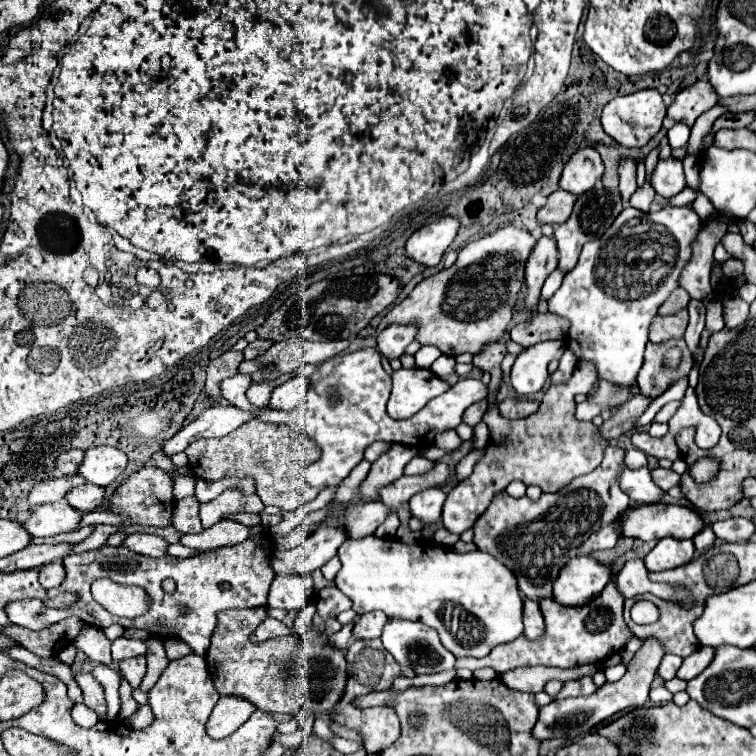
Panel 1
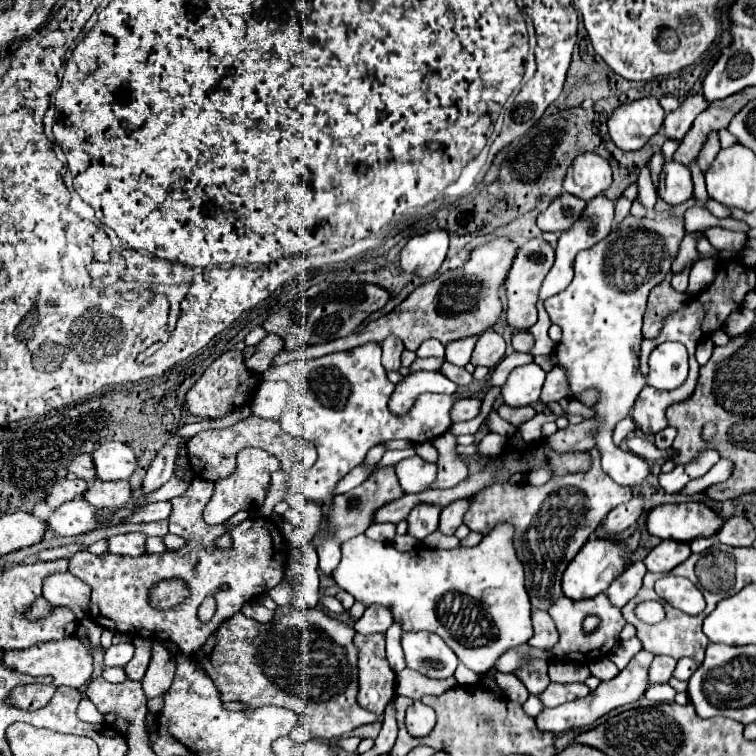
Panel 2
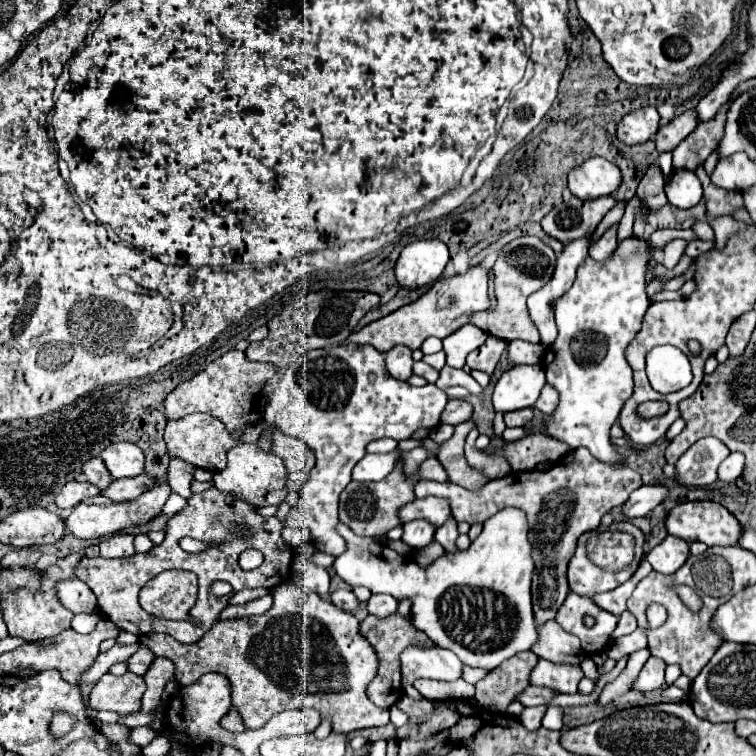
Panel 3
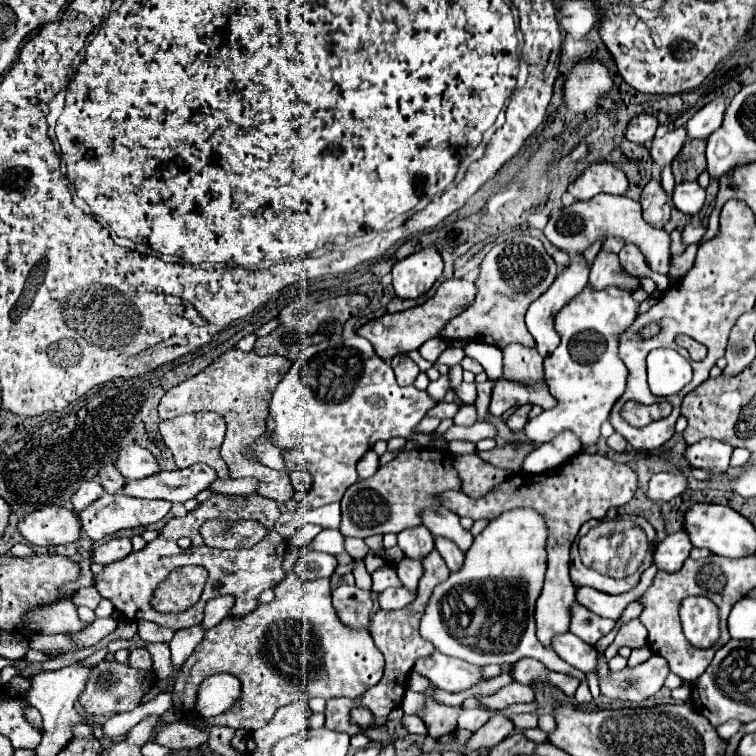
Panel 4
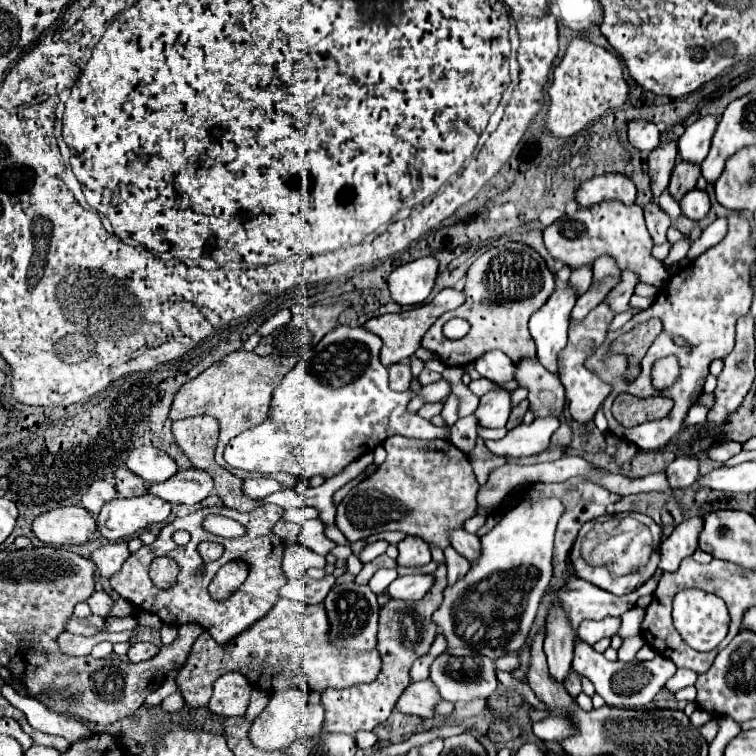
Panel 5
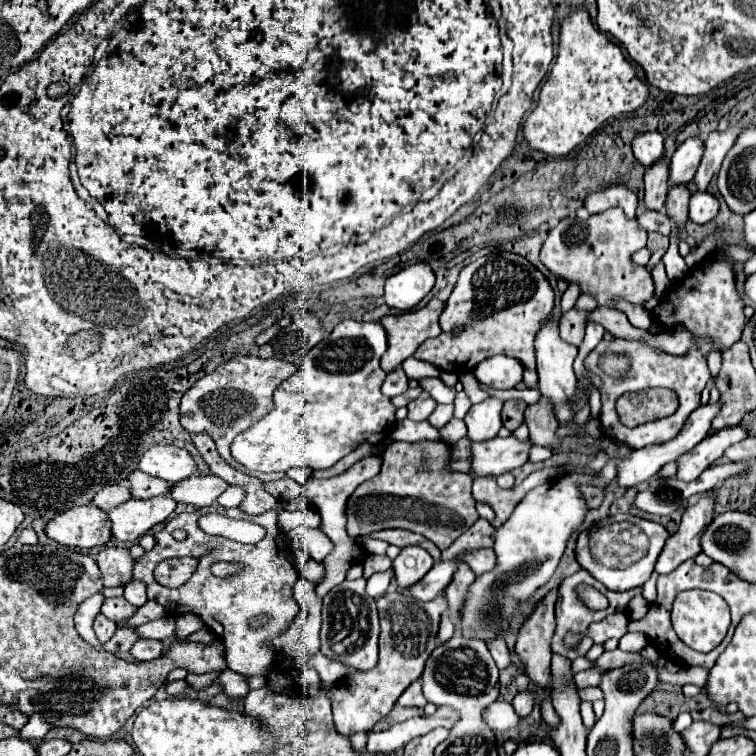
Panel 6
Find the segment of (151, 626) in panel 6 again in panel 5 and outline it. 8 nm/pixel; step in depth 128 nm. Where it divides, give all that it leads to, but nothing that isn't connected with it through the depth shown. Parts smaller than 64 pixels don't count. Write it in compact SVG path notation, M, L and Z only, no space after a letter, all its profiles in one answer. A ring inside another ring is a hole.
M62 632L58 636L58 648L62 654L68 656L86 656L90 654L90 650L94 648L94 644L102 642L102 640L110 640L110 642L128 642L130 636L134 632L118 632L118 634L110 634L110 632L100 632L94 636L76 636L70 632Z

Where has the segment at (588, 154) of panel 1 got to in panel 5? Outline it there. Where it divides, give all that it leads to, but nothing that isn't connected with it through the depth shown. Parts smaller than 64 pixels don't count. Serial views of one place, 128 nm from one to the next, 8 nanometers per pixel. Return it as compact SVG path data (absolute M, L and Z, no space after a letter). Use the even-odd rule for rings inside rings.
M602 174L602 176L594 176L586 182L580 184L580 188L576 190L576 202L584 208L602 202L606 198L614 198L614 200L622 200L624 204L634 204L636 200L636 186L634 182L624 176L624 174Z

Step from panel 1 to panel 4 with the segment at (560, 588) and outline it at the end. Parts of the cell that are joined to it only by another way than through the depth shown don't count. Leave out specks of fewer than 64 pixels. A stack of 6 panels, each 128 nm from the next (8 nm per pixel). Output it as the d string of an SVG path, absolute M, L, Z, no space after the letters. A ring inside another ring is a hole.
M576 542L572 546L572 554L570 554L570 578L572 578L574 586L576 588L590 586L590 588L600 590L600 592L606 592L606 594L622 594L622 592L628 592L630 588L634 588L638 584L638 578L640 578L640 574L646 568L648 568L648 562L644 566L640 566L638 572L634 572L632 576L626 576L624 580L612 580L610 576L602 576L598 572L592 572L592 568L586 568L580 562L578 544Z

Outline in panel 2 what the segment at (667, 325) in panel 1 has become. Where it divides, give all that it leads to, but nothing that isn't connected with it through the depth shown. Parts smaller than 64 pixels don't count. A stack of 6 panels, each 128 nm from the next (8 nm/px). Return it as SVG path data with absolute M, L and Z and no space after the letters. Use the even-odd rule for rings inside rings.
M656 286L656 290L650 292L648 308L644 314L644 338L656 338L662 330L664 318L682 310L687 300L685 293L676 292L670 286Z

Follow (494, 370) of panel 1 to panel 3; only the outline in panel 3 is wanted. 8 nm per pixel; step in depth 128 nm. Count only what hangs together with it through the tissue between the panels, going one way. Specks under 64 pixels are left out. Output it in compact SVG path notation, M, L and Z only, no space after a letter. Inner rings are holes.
M488 336L486 338L486 342L480 346L480 348L476 348L474 352L470 352L470 356L468 356L468 366L474 370L484 370L484 372L494 372L494 368L496 368L496 364L498 364L498 360L500 360L500 356L502 356L502 352L504 352L504 348L506 348L506 340L500 340L500 338L494 338L494 336Z

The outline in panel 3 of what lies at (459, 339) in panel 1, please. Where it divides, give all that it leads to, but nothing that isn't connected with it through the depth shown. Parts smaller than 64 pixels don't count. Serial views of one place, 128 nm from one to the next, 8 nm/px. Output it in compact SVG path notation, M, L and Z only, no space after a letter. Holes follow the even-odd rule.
M470 266L466 274L440 278L428 292L424 292L418 300L394 310L392 314L370 322L358 332L352 332L344 344L372 344L380 352L388 352L388 348L396 344L404 344L410 350L416 350L422 346L422 342L428 336L446 338L452 332L456 332L460 326L468 324L474 312L488 310L490 298L488 298L488 268L486 266Z

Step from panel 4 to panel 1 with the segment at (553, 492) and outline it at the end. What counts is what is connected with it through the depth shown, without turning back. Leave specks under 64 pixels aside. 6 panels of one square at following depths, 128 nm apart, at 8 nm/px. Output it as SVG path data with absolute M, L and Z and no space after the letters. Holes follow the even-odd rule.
M606 448L604 460L594 472L572 480L572 484L556 494L542 494L538 502L532 502L526 496L512 500L506 492L496 494L488 512L484 512L474 526L474 544L512 570L524 596L532 600L552 596L552 582L558 578L560 568L568 562L570 554L582 544L582 538L588 538L592 528L596 532L600 526L612 524L612 520L630 506L628 496L618 484L626 466L624 456L624 448ZM414 456L406 466L404 466L404 474L406 476L414 476L414 474L424 474L424 472L428 472L428 470L432 470L432 462L430 460L426 460L426 458L422 458L422 456Z

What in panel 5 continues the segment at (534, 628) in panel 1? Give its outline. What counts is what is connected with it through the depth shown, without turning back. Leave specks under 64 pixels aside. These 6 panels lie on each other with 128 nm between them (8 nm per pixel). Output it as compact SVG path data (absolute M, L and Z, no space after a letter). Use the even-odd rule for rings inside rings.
M576 642L574 644L574 660L572 660L572 670L586 676L596 692L606 700L608 706L620 706L620 708L642 708L648 702L652 702L652 698L660 692L660 688L664 688L666 680L674 676L676 666L672 664L672 660L664 658L664 656L656 656L654 660L648 662L610 662L606 660L602 654L598 654L590 644L586 642Z

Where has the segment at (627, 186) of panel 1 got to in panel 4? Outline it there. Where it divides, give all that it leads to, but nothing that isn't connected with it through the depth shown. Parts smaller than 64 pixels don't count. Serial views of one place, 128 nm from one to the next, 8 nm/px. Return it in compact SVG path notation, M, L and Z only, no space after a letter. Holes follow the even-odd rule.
M600 250L596 260L592 262L590 270L590 284L594 288L606 288L608 284L614 284L628 290L639 289L639 280L620 272L618 256L606 250Z

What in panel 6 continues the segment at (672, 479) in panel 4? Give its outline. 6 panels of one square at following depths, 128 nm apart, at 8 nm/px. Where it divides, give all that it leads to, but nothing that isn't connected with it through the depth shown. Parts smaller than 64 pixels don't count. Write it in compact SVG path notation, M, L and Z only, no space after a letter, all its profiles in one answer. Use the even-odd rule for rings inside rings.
M744 426L724 428L724 430L718 430L710 436L706 436L700 444L696 444L692 450L688 450L686 454L682 454L676 460L676 464L678 464L676 478L684 480L684 482L696 480L716 458L720 458L724 454L724 450L728 446L732 446L744 438L746 438Z

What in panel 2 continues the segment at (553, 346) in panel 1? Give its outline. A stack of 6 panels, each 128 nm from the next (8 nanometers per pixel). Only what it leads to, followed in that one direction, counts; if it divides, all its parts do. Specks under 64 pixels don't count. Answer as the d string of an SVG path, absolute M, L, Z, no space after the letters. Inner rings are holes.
M524 364L510 372L506 384L502 386L502 398L508 406L528 406L540 398L546 372L536 364Z

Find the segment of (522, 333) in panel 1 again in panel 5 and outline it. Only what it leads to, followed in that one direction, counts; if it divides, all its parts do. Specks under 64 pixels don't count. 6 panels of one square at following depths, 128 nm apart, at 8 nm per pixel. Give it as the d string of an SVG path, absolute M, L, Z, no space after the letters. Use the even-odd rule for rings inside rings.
M536 358L520 360L514 370L514 380L520 388L528 390L530 410L536 416L558 416L564 408L564 386Z

